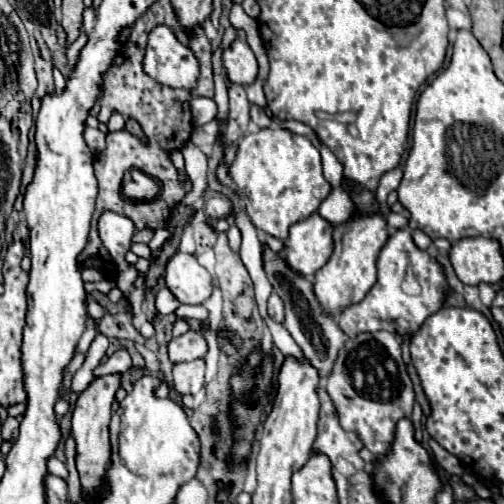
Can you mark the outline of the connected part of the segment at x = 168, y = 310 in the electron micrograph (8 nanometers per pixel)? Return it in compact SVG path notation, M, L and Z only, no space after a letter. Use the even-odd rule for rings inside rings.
M161 288L157 292L157 298L155 298L155 308L159 314L173 314L177 310L179 302L177 298L167 290L167 288Z

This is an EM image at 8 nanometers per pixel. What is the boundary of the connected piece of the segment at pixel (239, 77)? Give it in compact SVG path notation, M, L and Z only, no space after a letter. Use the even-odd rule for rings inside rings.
M233 40L233 44L223 52L223 66L233 84L249 86L257 78L257 60L245 40Z

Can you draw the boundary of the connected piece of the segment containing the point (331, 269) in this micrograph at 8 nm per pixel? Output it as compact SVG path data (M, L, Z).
M379 212L375 216L351 218L333 230L333 254L329 262L313 276L313 292L317 292L317 300L321 300L321 308L325 308L329 316L339 316L341 308L361 302L365 292L369 292L369 288L375 284L375 262L387 234L387 222Z

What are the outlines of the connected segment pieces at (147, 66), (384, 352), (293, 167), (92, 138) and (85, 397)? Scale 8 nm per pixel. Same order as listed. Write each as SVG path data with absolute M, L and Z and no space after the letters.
M165 24L155 26L149 34L143 70L161 86L181 90L197 88L199 60L195 52L181 44L175 32Z
M383 330L361 332L361 336L345 342L337 354L333 372L325 380L325 390L337 408L341 428L347 432L357 432L363 446L377 456L383 456L389 450L397 420L411 416L415 402L413 384L401 358L399 338Z
M263 128L239 140L237 156L231 164L235 188L243 194L245 210L257 230L285 240L291 224L309 218L329 196L331 184L323 178L319 150L287 128Z
M86 127L85 129L85 141L89 146L89 149L93 153L101 152L106 147L106 134L102 133L99 129Z
M107 374L107 376L93 378L91 384L77 396L73 418L71 418L71 430L77 442L77 470L81 476L83 494L91 494L103 488L103 474L111 464L107 428L109 428L109 418L111 418L111 404L119 388L121 388L121 374Z

